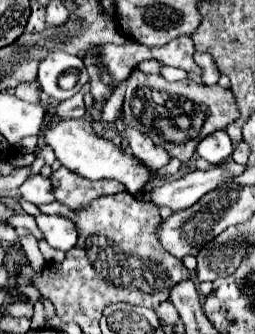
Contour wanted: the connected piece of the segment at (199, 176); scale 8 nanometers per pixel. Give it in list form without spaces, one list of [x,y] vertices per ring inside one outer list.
[[[212,169],[192,171],[180,179],[166,179],[160,187],[154,187],[150,191],[150,203],[156,207],[170,207],[172,211],[188,209],[228,177],[232,177],[228,171]]]

